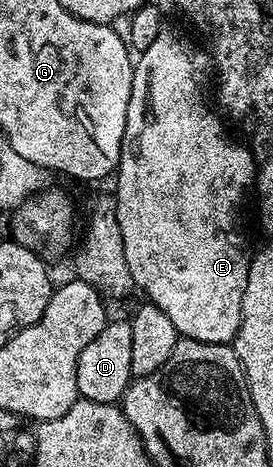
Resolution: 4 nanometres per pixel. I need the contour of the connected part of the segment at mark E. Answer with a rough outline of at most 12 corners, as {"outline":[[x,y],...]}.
{"outline":[[206,48],[134,66],[113,190],[135,289],[231,345],[255,157]]}

